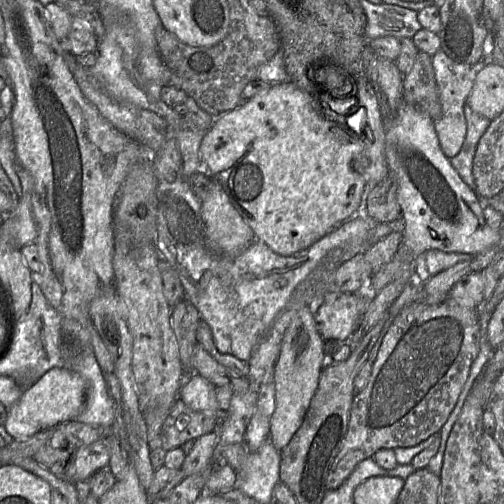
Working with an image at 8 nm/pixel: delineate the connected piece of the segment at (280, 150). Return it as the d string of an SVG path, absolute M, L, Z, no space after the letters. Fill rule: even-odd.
M290 80L281 83L269 83L265 90L261 90L232 111L215 120L205 132L199 147L199 154L208 175L216 180L227 194L231 204L241 214L253 230L256 240L263 242L273 252L281 256L291 256L300 252L321 239L335 227L356 215L365 190L363 177L354 170L353 162L363 149L364 142L352 135L349 130L336 122L329 121L317 113L312 107L312 98L305 90L300 89Z

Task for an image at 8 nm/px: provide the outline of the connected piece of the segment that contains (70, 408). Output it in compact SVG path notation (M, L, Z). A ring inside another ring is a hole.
M53 368L24 389L20 399L8 409L3 426L14 440L24 440L42 430L76 419L85 399L86 381L79 373L66 368Z

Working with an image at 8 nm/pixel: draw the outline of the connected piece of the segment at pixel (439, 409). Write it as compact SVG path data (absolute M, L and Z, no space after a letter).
M447 297L439 304L408 304L397 314L382 340L367 384L354 396L345 439L326 476L327 490L341 486L361 461L378 450L412 447L440 432L478 355L479 331L479 309L461 306Z

